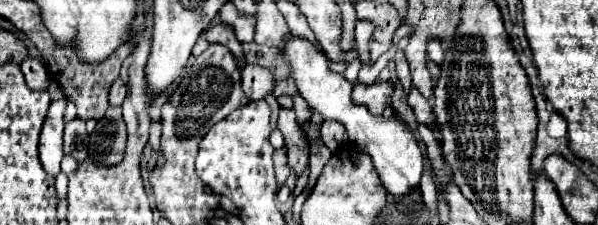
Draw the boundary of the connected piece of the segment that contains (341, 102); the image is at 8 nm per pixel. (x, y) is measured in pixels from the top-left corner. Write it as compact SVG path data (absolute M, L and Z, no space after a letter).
M291 35L285 43L285 51L281 51L281 57L291 65L297 89L303 95L303 99L309 103L309 107L321 113L325 119L339 119L349 133L349 141L359 145L359 149L371 157L375 171L379 173L387 193L395 197L403 197L409 189L419 185L421 171L423 171L423 157L417 141L413 139L411 131L399 119L397 113L393 115L397 117L397 121L385 121L385 117L375 117L367 107L355 105L351 101L353 85L345 81L345 77L341 77L339 73L331 73L329 59L303 37Z

